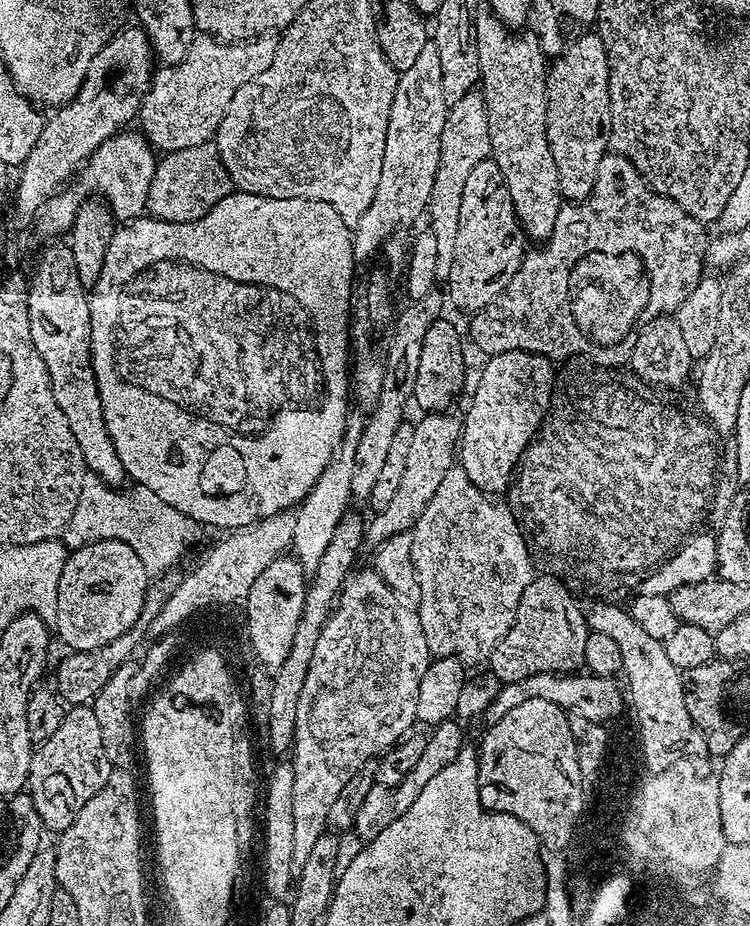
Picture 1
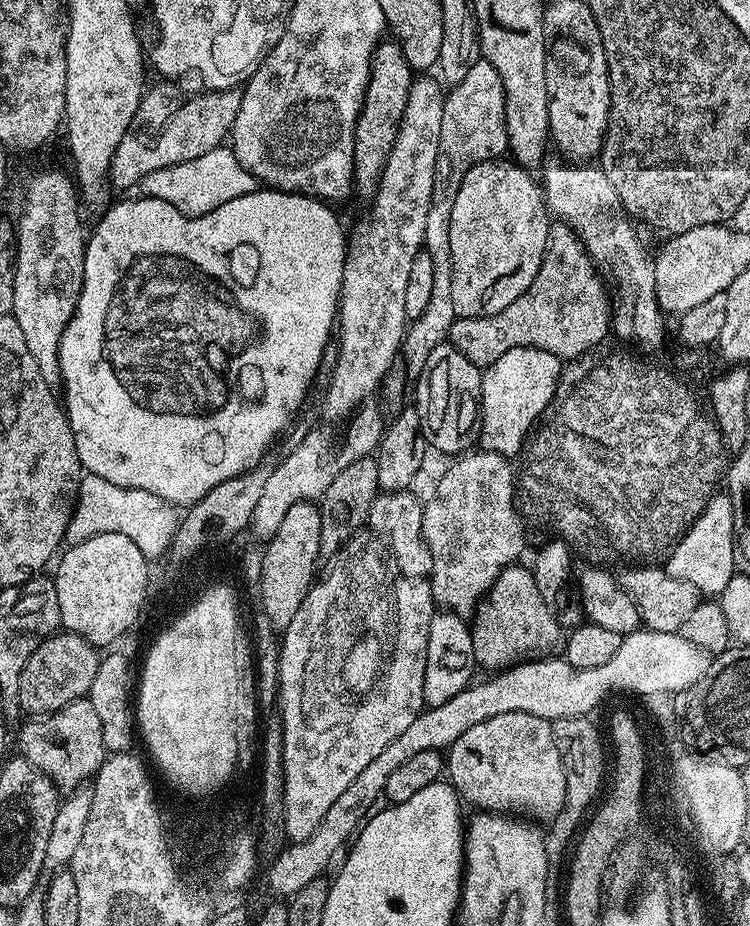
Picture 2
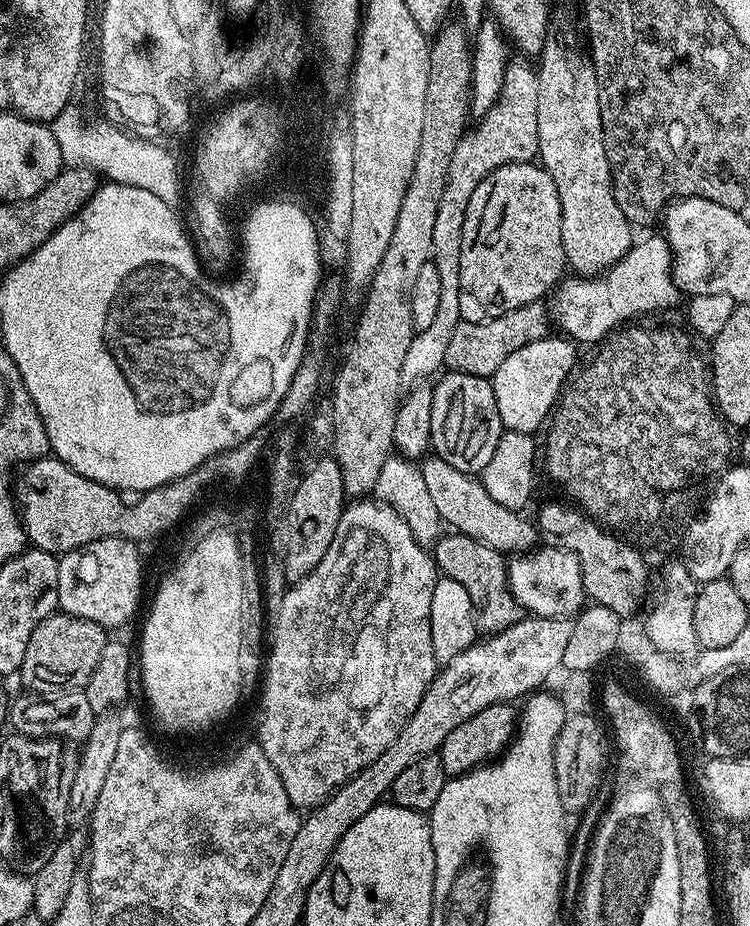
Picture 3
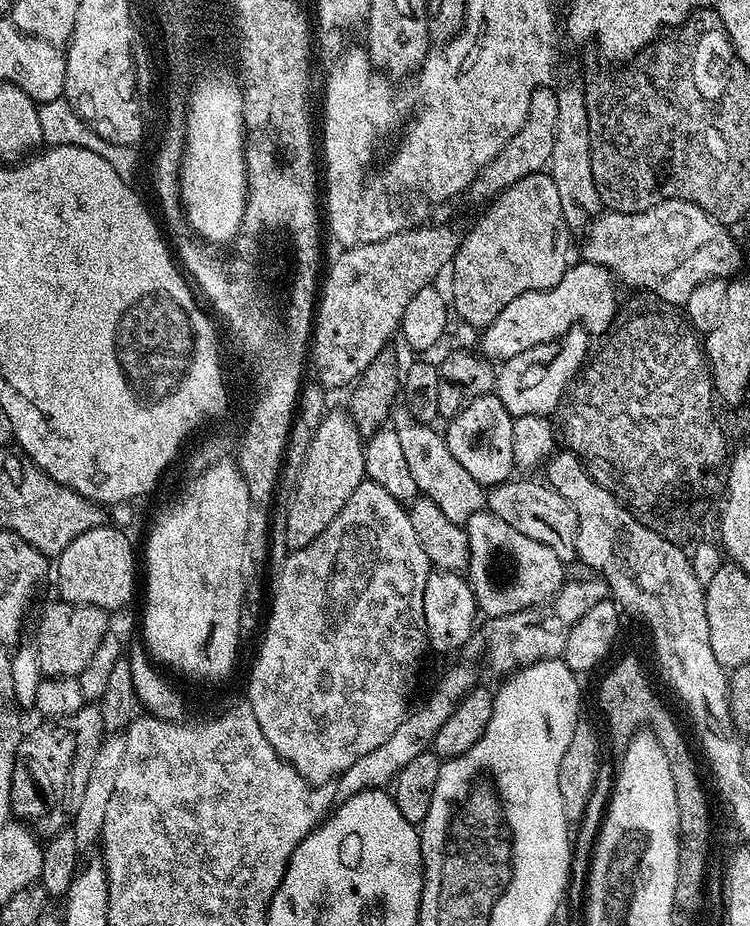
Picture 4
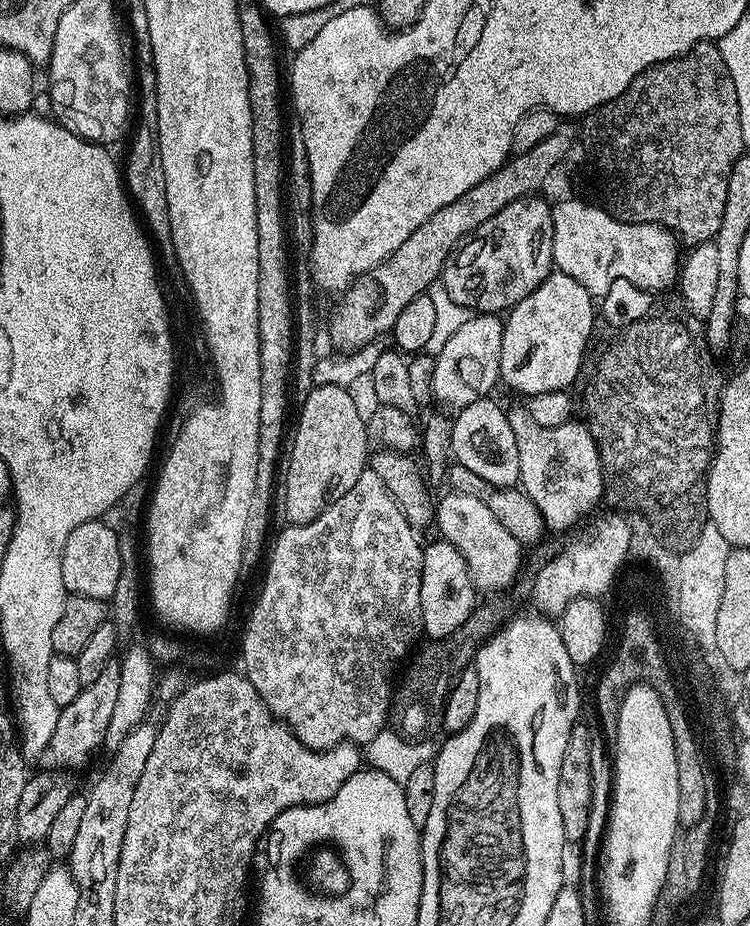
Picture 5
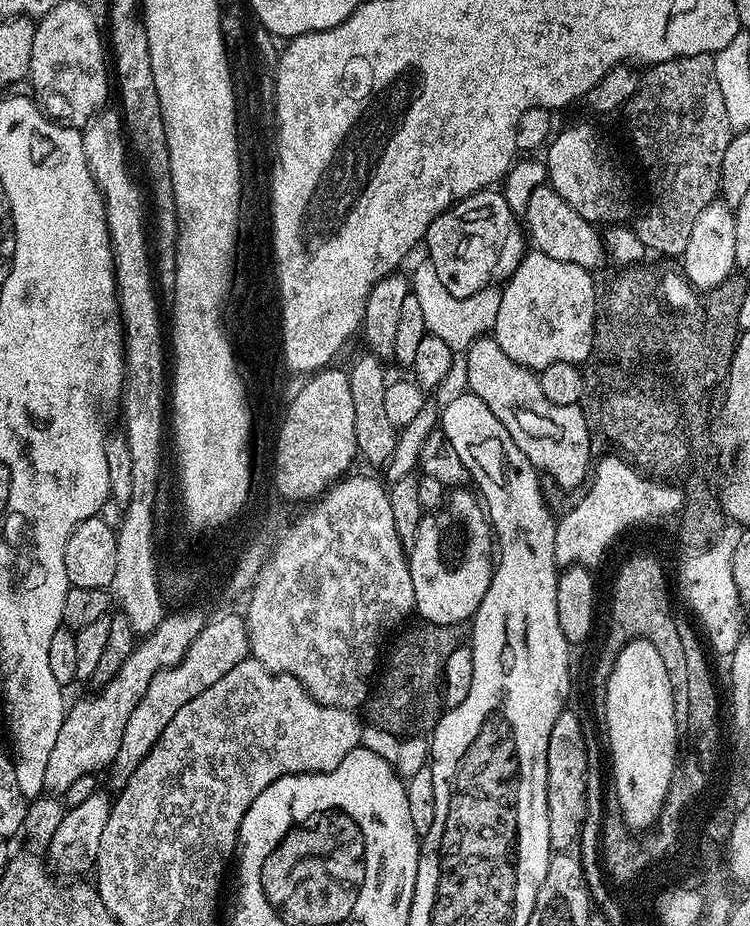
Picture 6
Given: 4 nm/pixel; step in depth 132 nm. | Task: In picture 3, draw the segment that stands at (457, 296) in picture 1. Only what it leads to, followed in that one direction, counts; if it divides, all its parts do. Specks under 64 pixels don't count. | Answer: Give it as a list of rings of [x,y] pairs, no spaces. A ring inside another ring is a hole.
[[[513,162],[482,178],[474,194],[470,194],[466,222],[462,222],[462,258],[458,274],[460,319],[482,322],[543,301],[543,296],[561,283],[563,272],[566,272],[566,261],[562,246],[562,202],[558,202],[558,186],[554,186],[554,178],[550,178],[548,171],[536,162]]]

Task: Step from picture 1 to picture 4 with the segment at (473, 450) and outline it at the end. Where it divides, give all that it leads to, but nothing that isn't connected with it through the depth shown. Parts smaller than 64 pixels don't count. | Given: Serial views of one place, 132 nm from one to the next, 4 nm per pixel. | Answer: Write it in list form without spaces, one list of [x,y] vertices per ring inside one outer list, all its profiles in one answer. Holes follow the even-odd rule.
[[[579,326],[572,328],[572,335],[562,342],[546,342],[518,354],[514,358],[503,361],[496,374],[494,395],[506,406],[513,418],[518,416],[535,416],[537,412],[555,404],[561,385],[568,379],[568,374],[581,361],[581,352],[586,344]]]

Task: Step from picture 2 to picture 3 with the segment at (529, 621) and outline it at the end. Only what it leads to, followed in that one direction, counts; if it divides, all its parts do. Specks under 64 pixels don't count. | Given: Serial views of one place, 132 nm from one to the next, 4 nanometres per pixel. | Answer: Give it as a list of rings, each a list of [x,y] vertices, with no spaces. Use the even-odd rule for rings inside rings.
[[[445,534],[434,545],[434,559],[437,569],[447,579],[459,582],[466,594],[470,594],[476,612],[476,627],[481,633],[501,632],[521,619],[522,609],[508,589],[508,569],[501,553],[469,536]]]

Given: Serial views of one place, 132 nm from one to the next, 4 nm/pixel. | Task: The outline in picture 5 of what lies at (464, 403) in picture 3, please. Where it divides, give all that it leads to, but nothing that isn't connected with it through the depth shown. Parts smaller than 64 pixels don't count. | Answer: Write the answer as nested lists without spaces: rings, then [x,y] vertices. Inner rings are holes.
[[[485,398],[478,402],[470,402],[470,406],[459,409],[455,413],[452,423],[452,451],[455,463],[467,466],[474,470],[478,478],[486,478],[499,488],[513,487],[519,481],[520,471],[518,470],[518,442],[514,442],[514,430],[510,430],[507,411],[495,404],[495,399]]]

